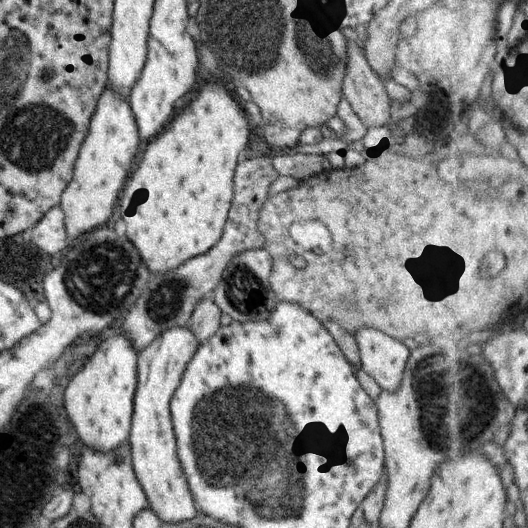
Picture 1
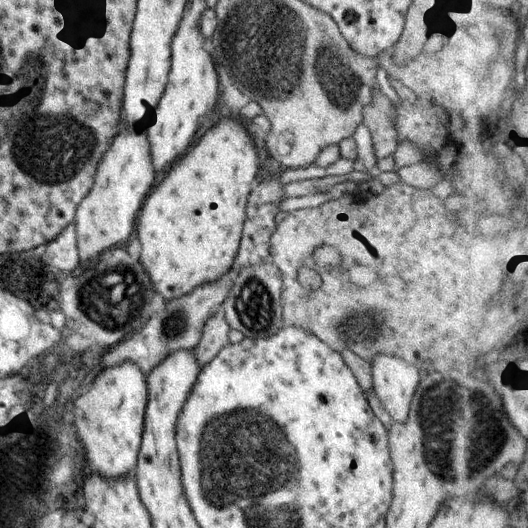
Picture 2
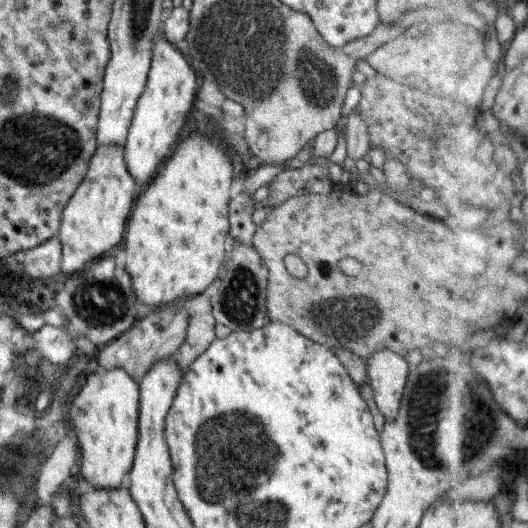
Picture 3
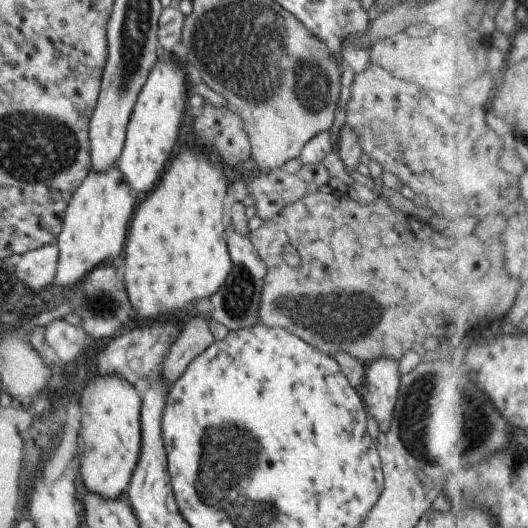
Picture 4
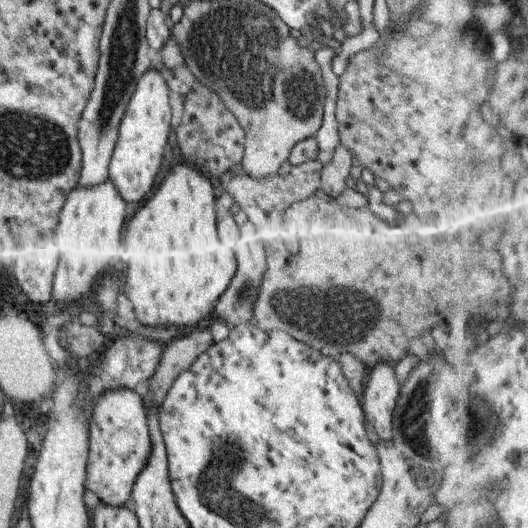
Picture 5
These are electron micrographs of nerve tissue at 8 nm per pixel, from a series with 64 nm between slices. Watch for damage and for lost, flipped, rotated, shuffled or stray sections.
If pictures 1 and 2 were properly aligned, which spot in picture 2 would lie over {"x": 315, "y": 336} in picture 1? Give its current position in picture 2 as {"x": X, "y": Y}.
{"x": 327, "y": 357}

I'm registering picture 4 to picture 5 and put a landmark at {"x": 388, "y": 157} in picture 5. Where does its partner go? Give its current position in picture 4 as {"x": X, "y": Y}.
{"x": 393, "y": 156}

